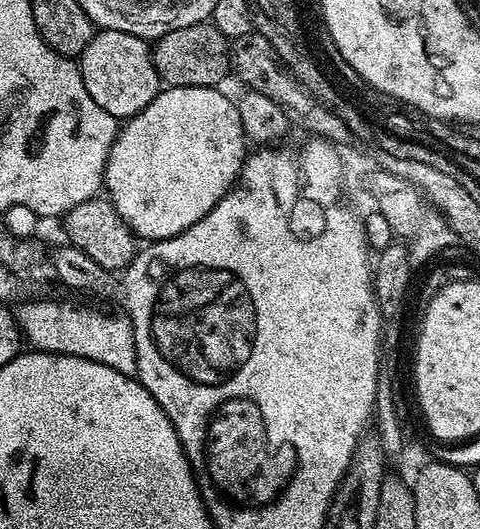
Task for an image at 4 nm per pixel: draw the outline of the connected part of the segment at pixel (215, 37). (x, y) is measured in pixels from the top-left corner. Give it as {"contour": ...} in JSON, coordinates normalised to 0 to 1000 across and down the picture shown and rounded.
{"contour":[[[435,40],[413,42],[392,53],[367,53],[367,60],[350,60],[340,72],[319,81],[321,127],[331,149],[348,164],[356,163],[442,163],[452,164],[454,153],[479,132],[479,79]]]}

